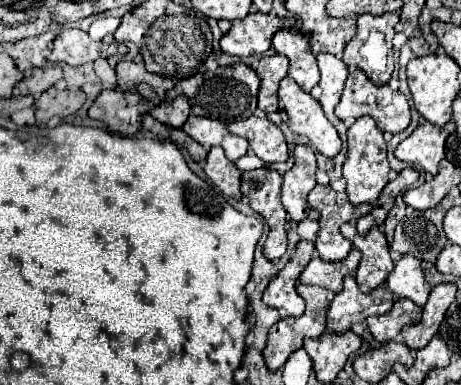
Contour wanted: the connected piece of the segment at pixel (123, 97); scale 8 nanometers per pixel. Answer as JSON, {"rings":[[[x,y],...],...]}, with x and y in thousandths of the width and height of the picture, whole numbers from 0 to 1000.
{"rings":[[[221,234],[217,249],[204,260],[204,270],[191,286],[191,301],[200,312],[217,312],[234,327],[239,343],[265,348],[265,353],[286,353],[299,343],[295,327],[282,327],[256,306],[256,286],[269,281],[295,281],[312,260],[291,239],[260,239],[260,234]]]}

